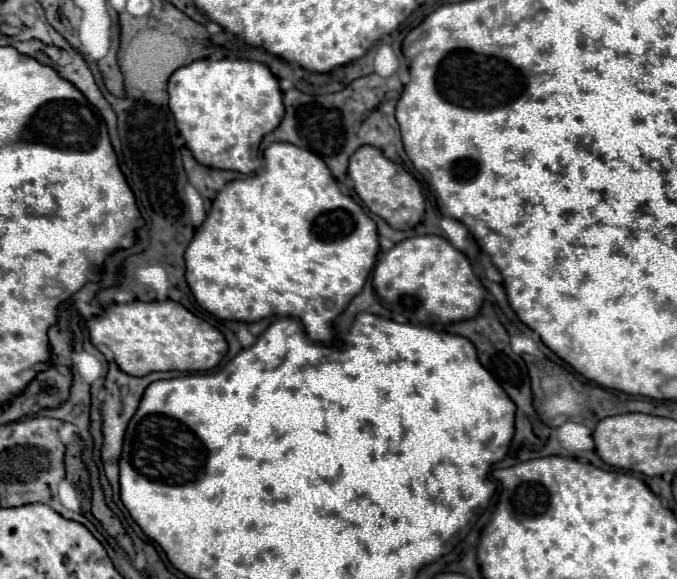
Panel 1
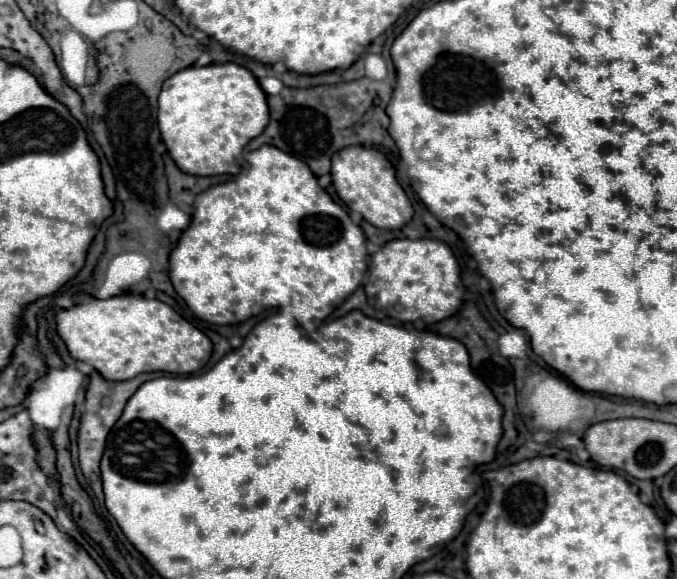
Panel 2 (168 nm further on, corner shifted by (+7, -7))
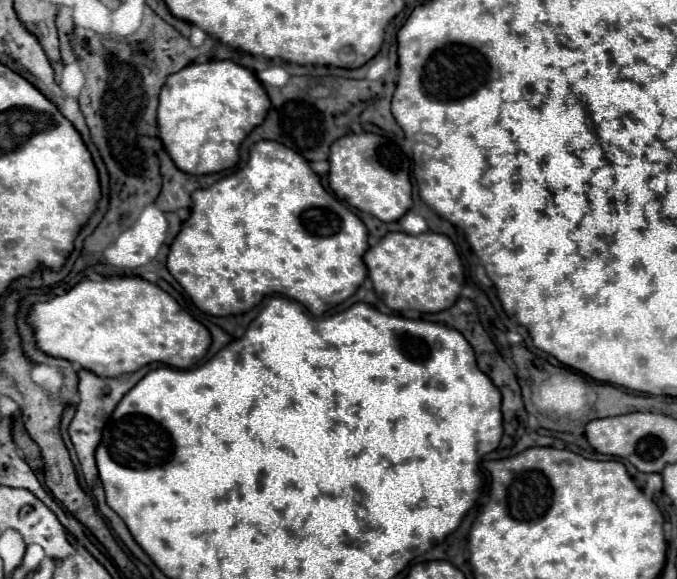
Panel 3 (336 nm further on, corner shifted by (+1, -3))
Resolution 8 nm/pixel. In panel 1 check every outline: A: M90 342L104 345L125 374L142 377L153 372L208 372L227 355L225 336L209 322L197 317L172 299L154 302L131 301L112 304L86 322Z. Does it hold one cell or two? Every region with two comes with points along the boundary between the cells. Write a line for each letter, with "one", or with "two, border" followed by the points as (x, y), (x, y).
A: one

